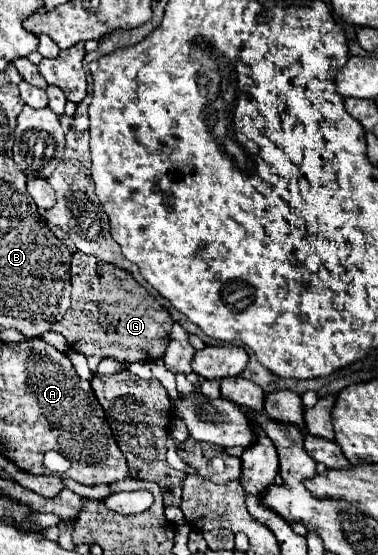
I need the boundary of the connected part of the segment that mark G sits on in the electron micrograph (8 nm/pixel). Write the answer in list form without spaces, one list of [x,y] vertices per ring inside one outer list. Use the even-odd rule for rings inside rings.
[[[75,252],[73,260],[71,260],[71,286],[73,286],[71,308],[67,310],[67,314],[61,322],[53,324],[53,330],[63,334],[73,350],[85,354],[89,370],[93,374],[95,374],[99,362],[109,356],[119,362],[127,362],[127,364],[137,362],[137,360],[153,362],[153,360],[163,358],[173,320],[171,320],[169,312],[127,270],[121,270],[115,264],[103,262],[95,256]]]

